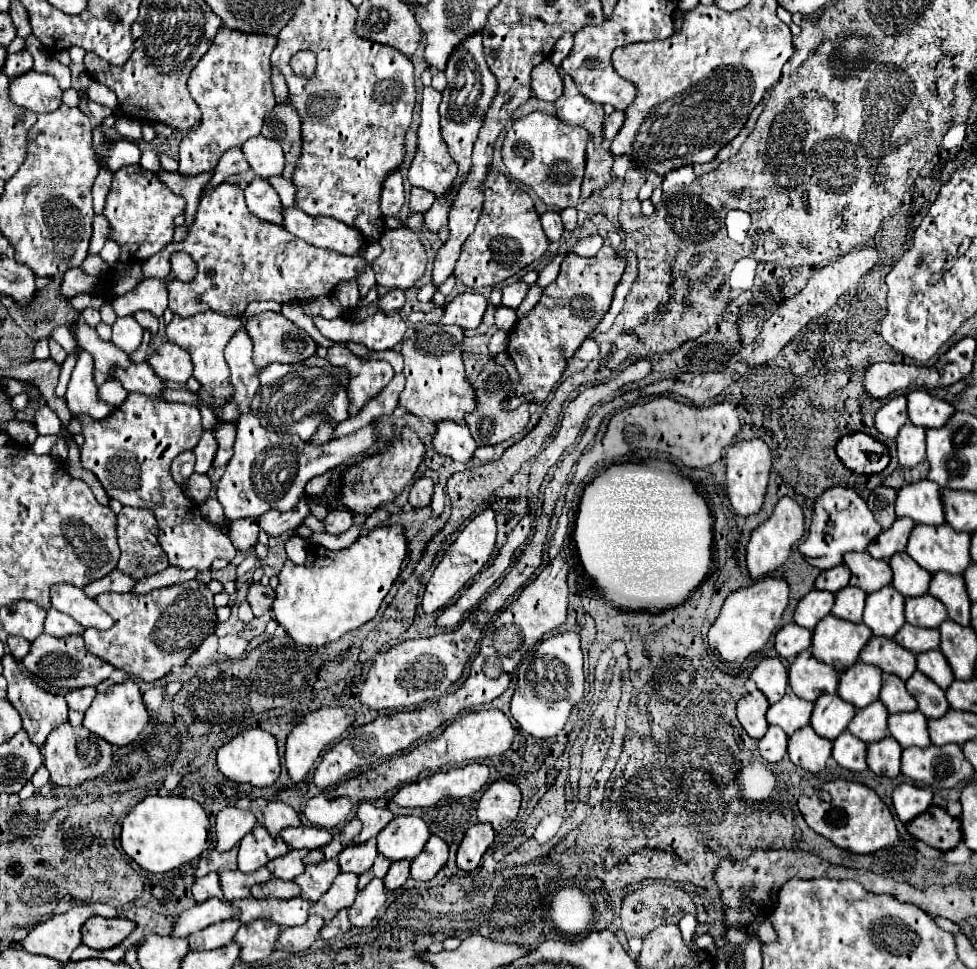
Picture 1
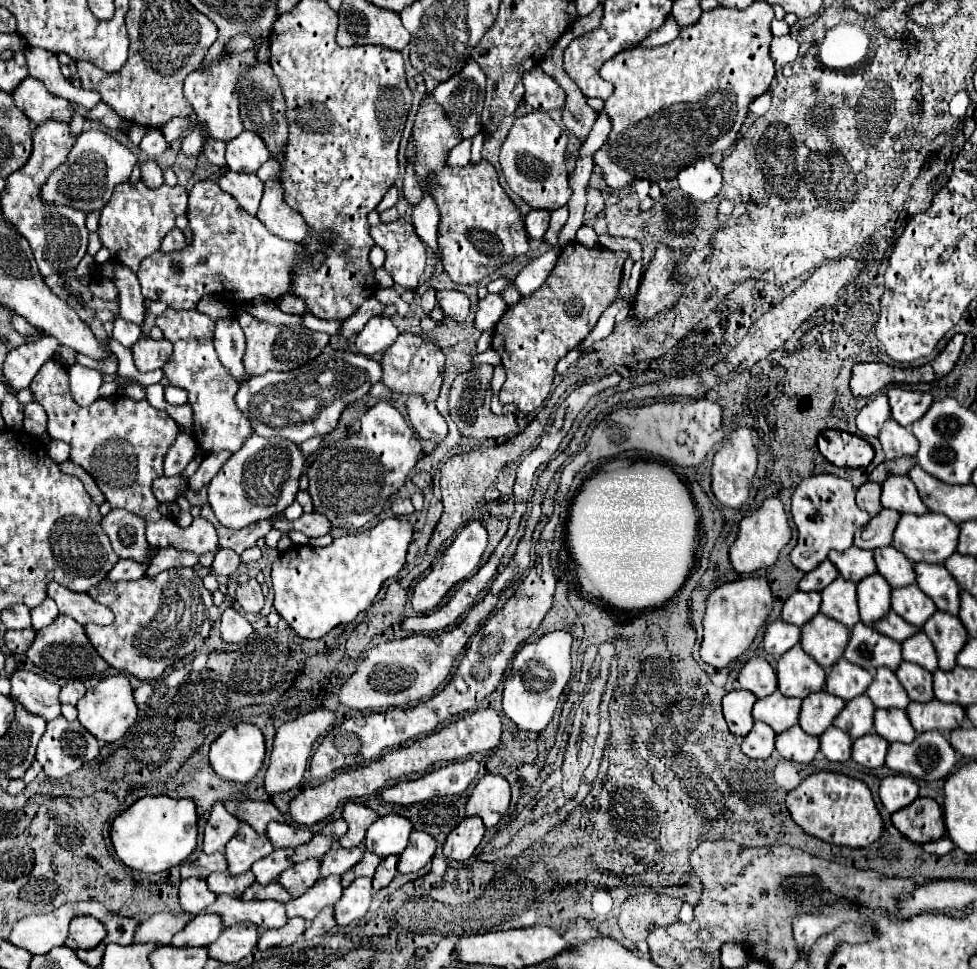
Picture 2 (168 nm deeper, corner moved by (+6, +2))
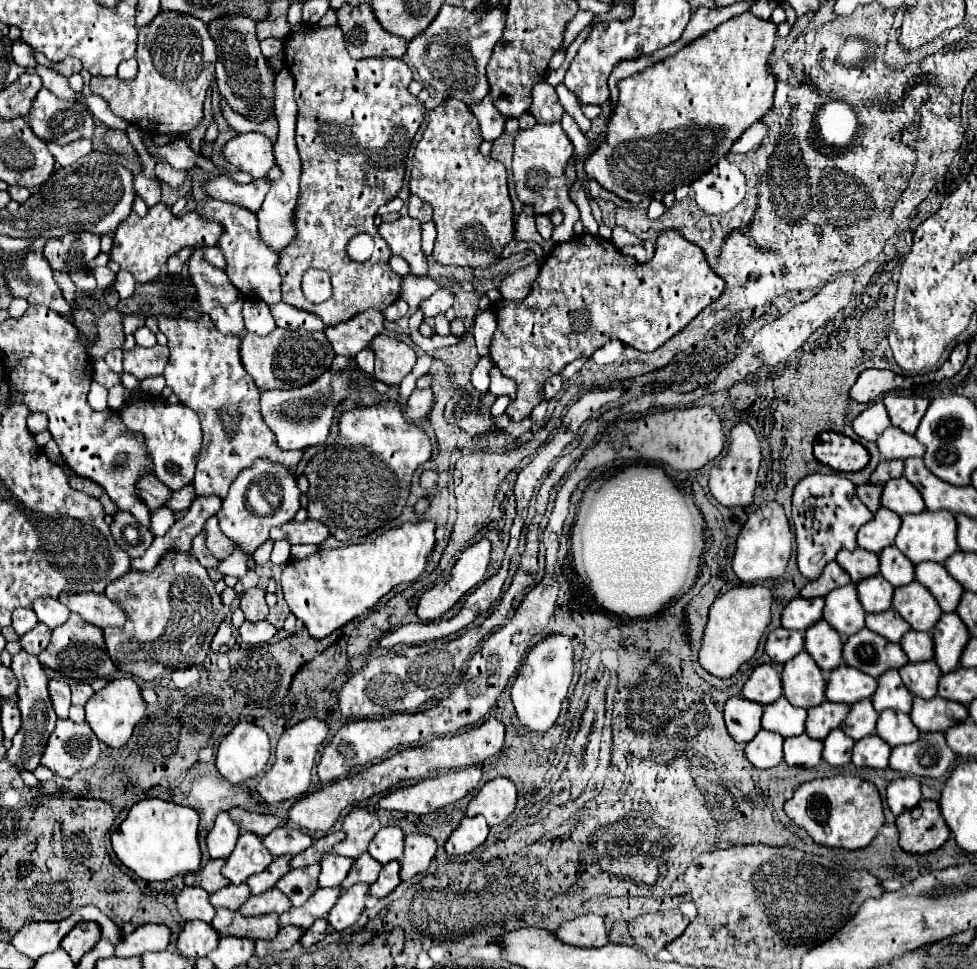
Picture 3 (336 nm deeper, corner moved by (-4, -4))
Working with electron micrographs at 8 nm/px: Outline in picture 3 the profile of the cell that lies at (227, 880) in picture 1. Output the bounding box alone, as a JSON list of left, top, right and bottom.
[211,883,251,911]

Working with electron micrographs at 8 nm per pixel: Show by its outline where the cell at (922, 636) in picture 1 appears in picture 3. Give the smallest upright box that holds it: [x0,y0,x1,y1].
[867,609,911,643]

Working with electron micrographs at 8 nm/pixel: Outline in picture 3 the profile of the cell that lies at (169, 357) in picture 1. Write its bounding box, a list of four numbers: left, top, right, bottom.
[123,345,169,379]

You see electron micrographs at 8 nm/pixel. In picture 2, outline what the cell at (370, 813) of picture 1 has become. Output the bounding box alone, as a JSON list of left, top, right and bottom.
[339,801,377,849]

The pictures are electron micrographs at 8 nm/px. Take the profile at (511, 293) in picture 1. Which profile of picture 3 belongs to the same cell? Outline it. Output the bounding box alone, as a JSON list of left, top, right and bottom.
[475,309,497,355]

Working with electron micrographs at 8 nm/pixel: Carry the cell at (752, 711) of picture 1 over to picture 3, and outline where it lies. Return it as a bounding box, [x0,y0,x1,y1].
[725,695,763,743]

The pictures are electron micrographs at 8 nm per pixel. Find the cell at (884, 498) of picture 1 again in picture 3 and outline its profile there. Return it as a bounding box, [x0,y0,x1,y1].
[857,485,883,513]

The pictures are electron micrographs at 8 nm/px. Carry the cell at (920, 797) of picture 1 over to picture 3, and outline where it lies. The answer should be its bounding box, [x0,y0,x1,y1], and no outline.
[887,777,921,815]

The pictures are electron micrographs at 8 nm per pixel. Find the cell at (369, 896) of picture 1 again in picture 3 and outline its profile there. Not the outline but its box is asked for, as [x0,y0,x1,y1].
[327,883,369,931]

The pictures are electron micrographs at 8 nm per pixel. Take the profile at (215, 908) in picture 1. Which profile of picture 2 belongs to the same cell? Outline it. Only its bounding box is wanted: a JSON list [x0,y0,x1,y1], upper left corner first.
[133,913,191,945]

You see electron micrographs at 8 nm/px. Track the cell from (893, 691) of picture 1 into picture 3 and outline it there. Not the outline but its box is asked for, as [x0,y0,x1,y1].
[871,671,913,713]

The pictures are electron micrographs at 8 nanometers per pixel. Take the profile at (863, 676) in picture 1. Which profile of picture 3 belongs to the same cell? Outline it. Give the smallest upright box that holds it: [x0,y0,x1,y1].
[825,663,877,705]

